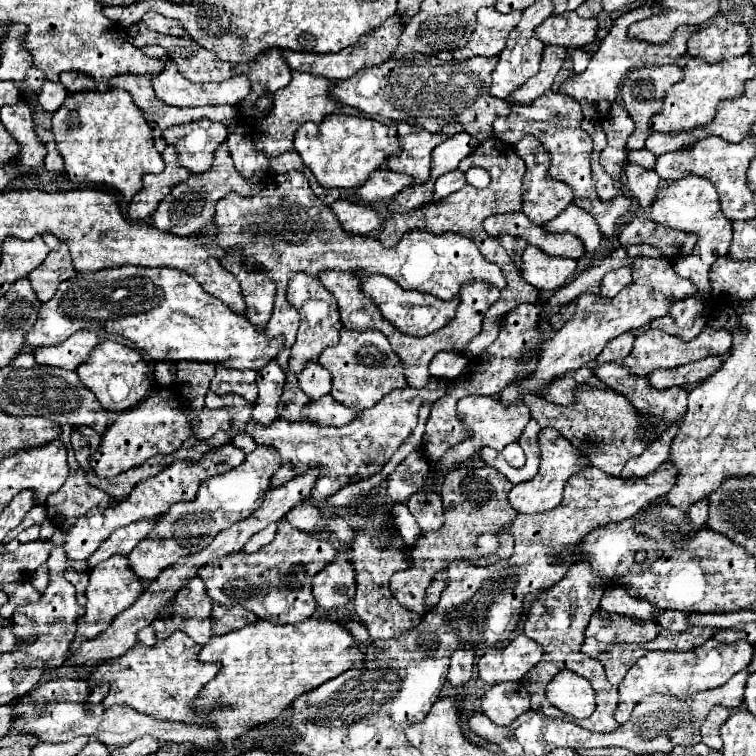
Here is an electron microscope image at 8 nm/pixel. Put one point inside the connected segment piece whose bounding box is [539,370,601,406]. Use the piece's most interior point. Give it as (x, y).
(561, 392)

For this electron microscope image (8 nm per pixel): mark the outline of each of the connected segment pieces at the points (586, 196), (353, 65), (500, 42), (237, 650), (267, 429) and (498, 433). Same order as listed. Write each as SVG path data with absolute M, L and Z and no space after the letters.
M549 90L547 94L535 98L533 104L529 104L529 106L519 106L519 104L511 106L509 116L497 118L493 122L493 132L497 138L501 138L507 144L517 144L519 138L523 138L523 136L535 136L543 144L543 148L549 152L549 176L555 180L561 180L573 188L573 202L579 208L593 214L593 218L601 226L601 232L605 236L609 236L606 237L606 240L612 242L615 240L615 237L611 236L615 220L629 210L633 198L631 198L631 194L619 194L613 200L603 202L597 196L595 184L591 178L593 140L587 132L581 130L581 120L583 120L581 106L579 106L579 102L575 102L575 98L555 92L555 90Z
M395 14L395 16L387 18L379 28L375 28L371 34L365 34L357 44L343 48L341 52L335 52L335 54L303 54L303 52L293 52L293 50L283 50L283 58L289 62L291 70L313 72L317 76L325 76L325 78L331 78L331 80L345 80L345 78L355 76L363 68L381 66L383 62L387 62L393 56L393 52L399 44L399 36L401 36L403 28L405 28L405 24L403 24L401 16Z
M493 6L481 8L477 12L477 26L473 36L463 48L453 50L455 60L465 60L473 56L497 56L505 48L509 32L521 20L521 10L513 10L509 14L497 12Z
M309 618L299 624L273 626L257 620L241 630L225 636L213 636L197 654L199 662L219 662L221 670L215 686L205 686L193 702L201 718L217 728L221 744L241 738L253 728L259 728L283 714L297 696L311 692L323 682L363 666L363 654L345 630L343 622L331 618Z
M431 378L423 388L403 388L385 394L373 408L359 412L347 426L341 428L321 428L309 422L289 422L283 418L275 418L269 426L261 426L249 418L245 434L255 440L255 444L273 446L281 458L283 466L273 476L273 486L281 486L289 482L296 474L302 473L307 468L317 466L319 478L311 490L311 498L315 502L323 502L337 490L341 490L353 474L359 478L367 478L381 470L381 466L395 454L395 450L403 444L403 440L413 432L417 426L417 410L419 406L433 404L437 398L443 398L449 390L449 380L445 378Z
M467 396L459 400L458 411L460 413L460 421L475 432L473 438L467 438L465 442L453 446L453 450L447 450L445 456L441 458L441 462L437 464L437 470L443 470L447 466L447 470L453 470L461 464L465 464L469 458L475 456L475 452L479 452L481 448L489 446L493 450L503 450L507 444L519 442L527 422L531 420L531 410L523 404L523 402L515 402L509 406L501 406L501 402L495 396Z

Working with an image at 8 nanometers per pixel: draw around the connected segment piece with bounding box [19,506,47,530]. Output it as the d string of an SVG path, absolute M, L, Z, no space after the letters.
M33 506L31 512L23 518L19 530L25 530L25 528L29 528L29 526L33 526L33 524L41 524L43 520L47 520L47 512L45 512L45 508L43 508L43 506Z

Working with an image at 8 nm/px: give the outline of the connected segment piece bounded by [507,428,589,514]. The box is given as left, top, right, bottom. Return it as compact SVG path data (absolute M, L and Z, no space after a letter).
M543 428L541 430L539 448L541 448L541 468L539 468L539 472L535 474L533 480L513 486L513 490L507 496L509 504L521 514L547 512L547 510L553 510L553 506L559 506L561 498L563 498L563 486L565 486L567 478L571 474L575 474L577 470L585 470L589 466L589 460L573 444L565 442L565 438L561 438L561 434L553 428Z

